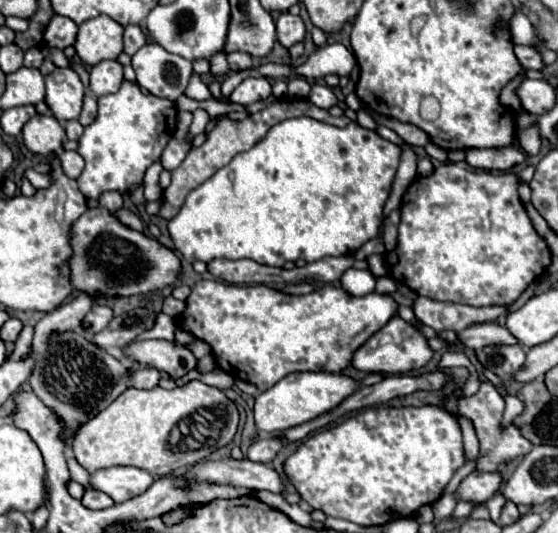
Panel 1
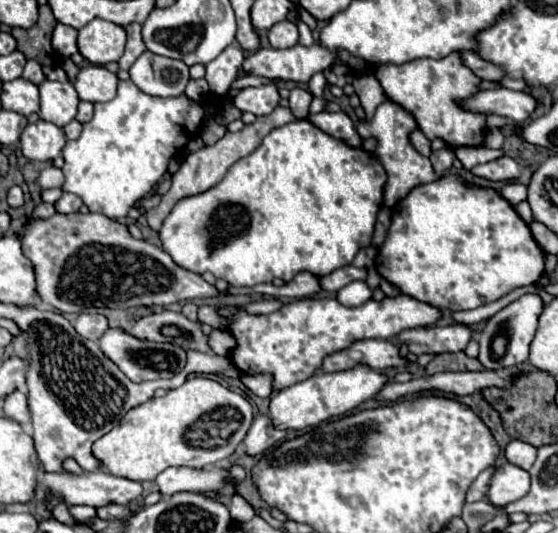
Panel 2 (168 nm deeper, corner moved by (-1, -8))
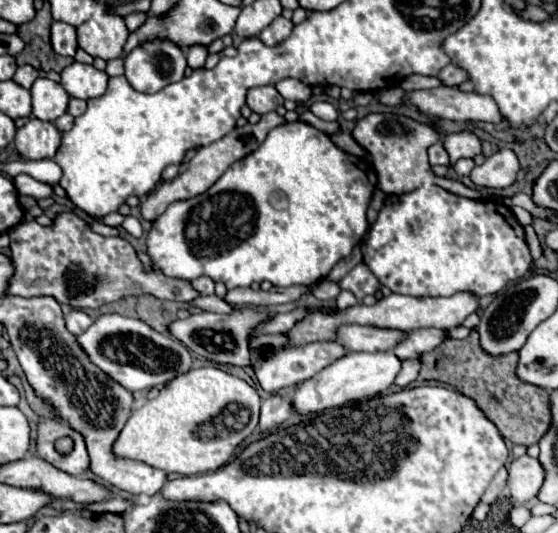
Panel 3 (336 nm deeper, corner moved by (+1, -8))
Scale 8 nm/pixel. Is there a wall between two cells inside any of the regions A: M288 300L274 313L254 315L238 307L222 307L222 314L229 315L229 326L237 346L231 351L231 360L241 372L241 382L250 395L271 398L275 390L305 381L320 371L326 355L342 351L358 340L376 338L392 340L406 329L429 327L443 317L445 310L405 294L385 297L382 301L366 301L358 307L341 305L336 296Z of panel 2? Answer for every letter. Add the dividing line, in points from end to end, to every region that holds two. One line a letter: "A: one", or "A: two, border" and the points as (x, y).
A: two, border (241, 374), (268, 372), (273, 377), (274, 390)

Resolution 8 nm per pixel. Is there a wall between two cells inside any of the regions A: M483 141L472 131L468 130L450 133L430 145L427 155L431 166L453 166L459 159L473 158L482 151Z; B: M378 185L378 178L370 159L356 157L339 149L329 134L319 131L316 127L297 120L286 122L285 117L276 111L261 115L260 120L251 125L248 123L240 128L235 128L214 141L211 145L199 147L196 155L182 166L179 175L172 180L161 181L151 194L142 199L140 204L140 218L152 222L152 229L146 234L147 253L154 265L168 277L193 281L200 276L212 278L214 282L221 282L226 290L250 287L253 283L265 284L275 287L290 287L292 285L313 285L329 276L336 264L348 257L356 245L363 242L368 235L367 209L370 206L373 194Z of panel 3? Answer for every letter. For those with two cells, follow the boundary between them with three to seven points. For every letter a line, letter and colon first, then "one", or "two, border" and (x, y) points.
A: two, border (440, 139), (441, 145), (447, 152), (449, 165)
B: two, border (287, 122), (275, 126), (253, 151), (236, 160), (204, 192), (175, 200), (153, 222)

